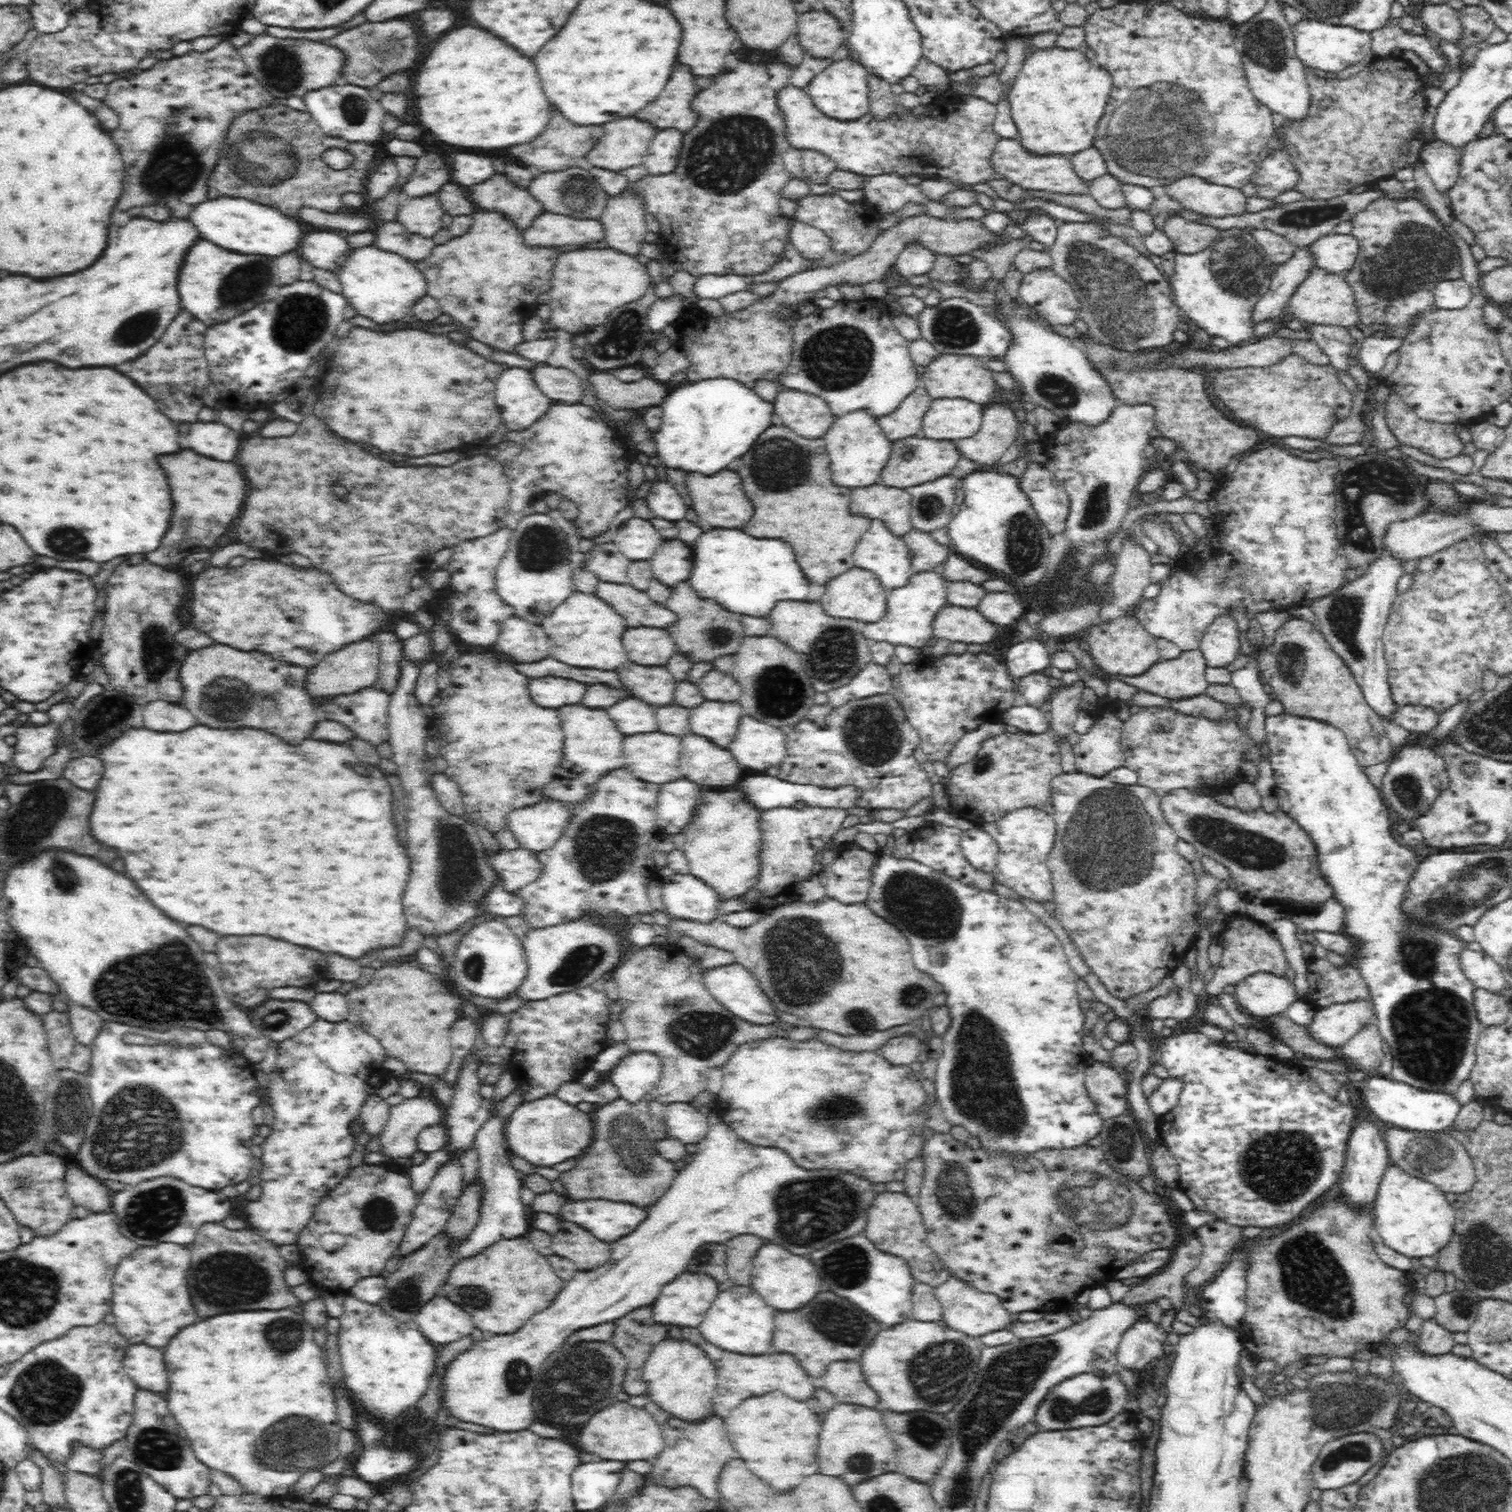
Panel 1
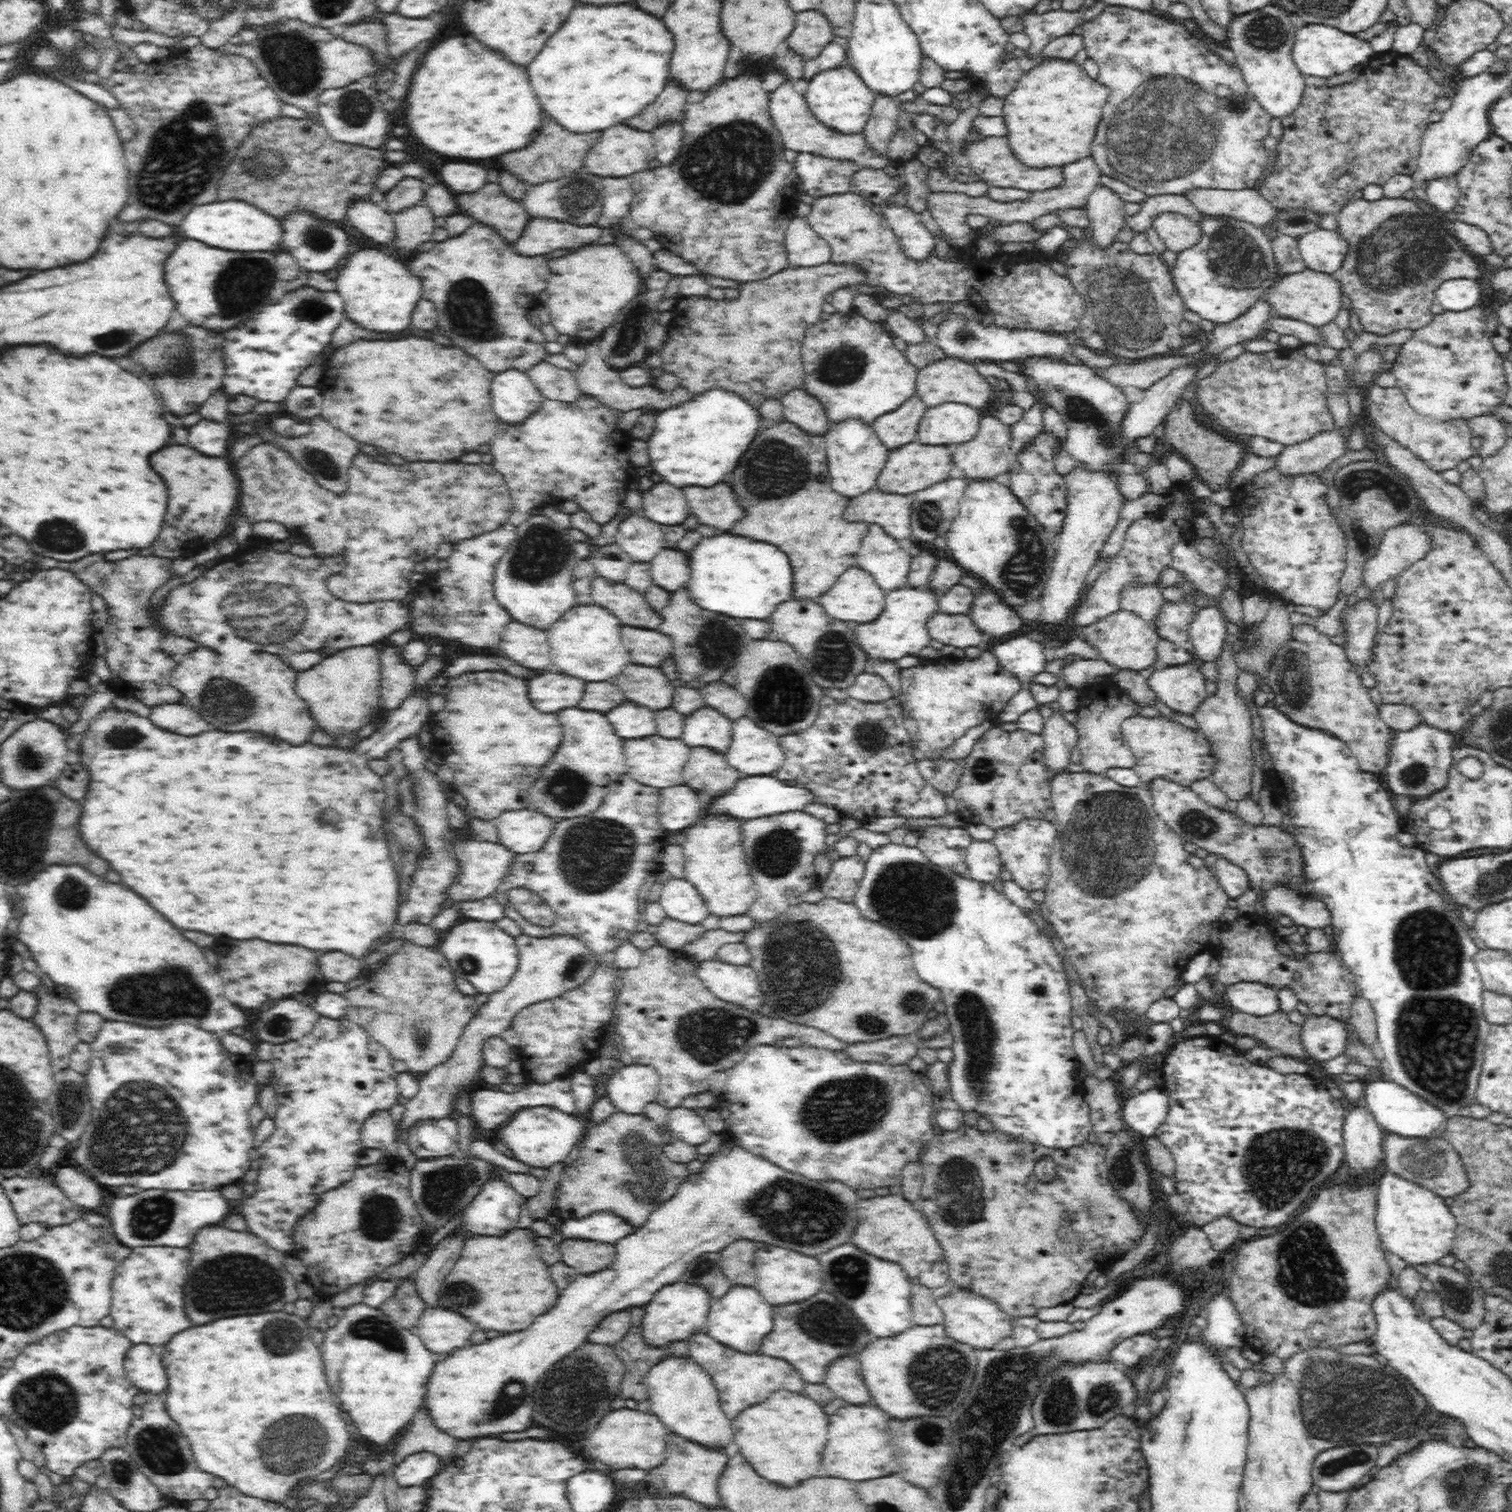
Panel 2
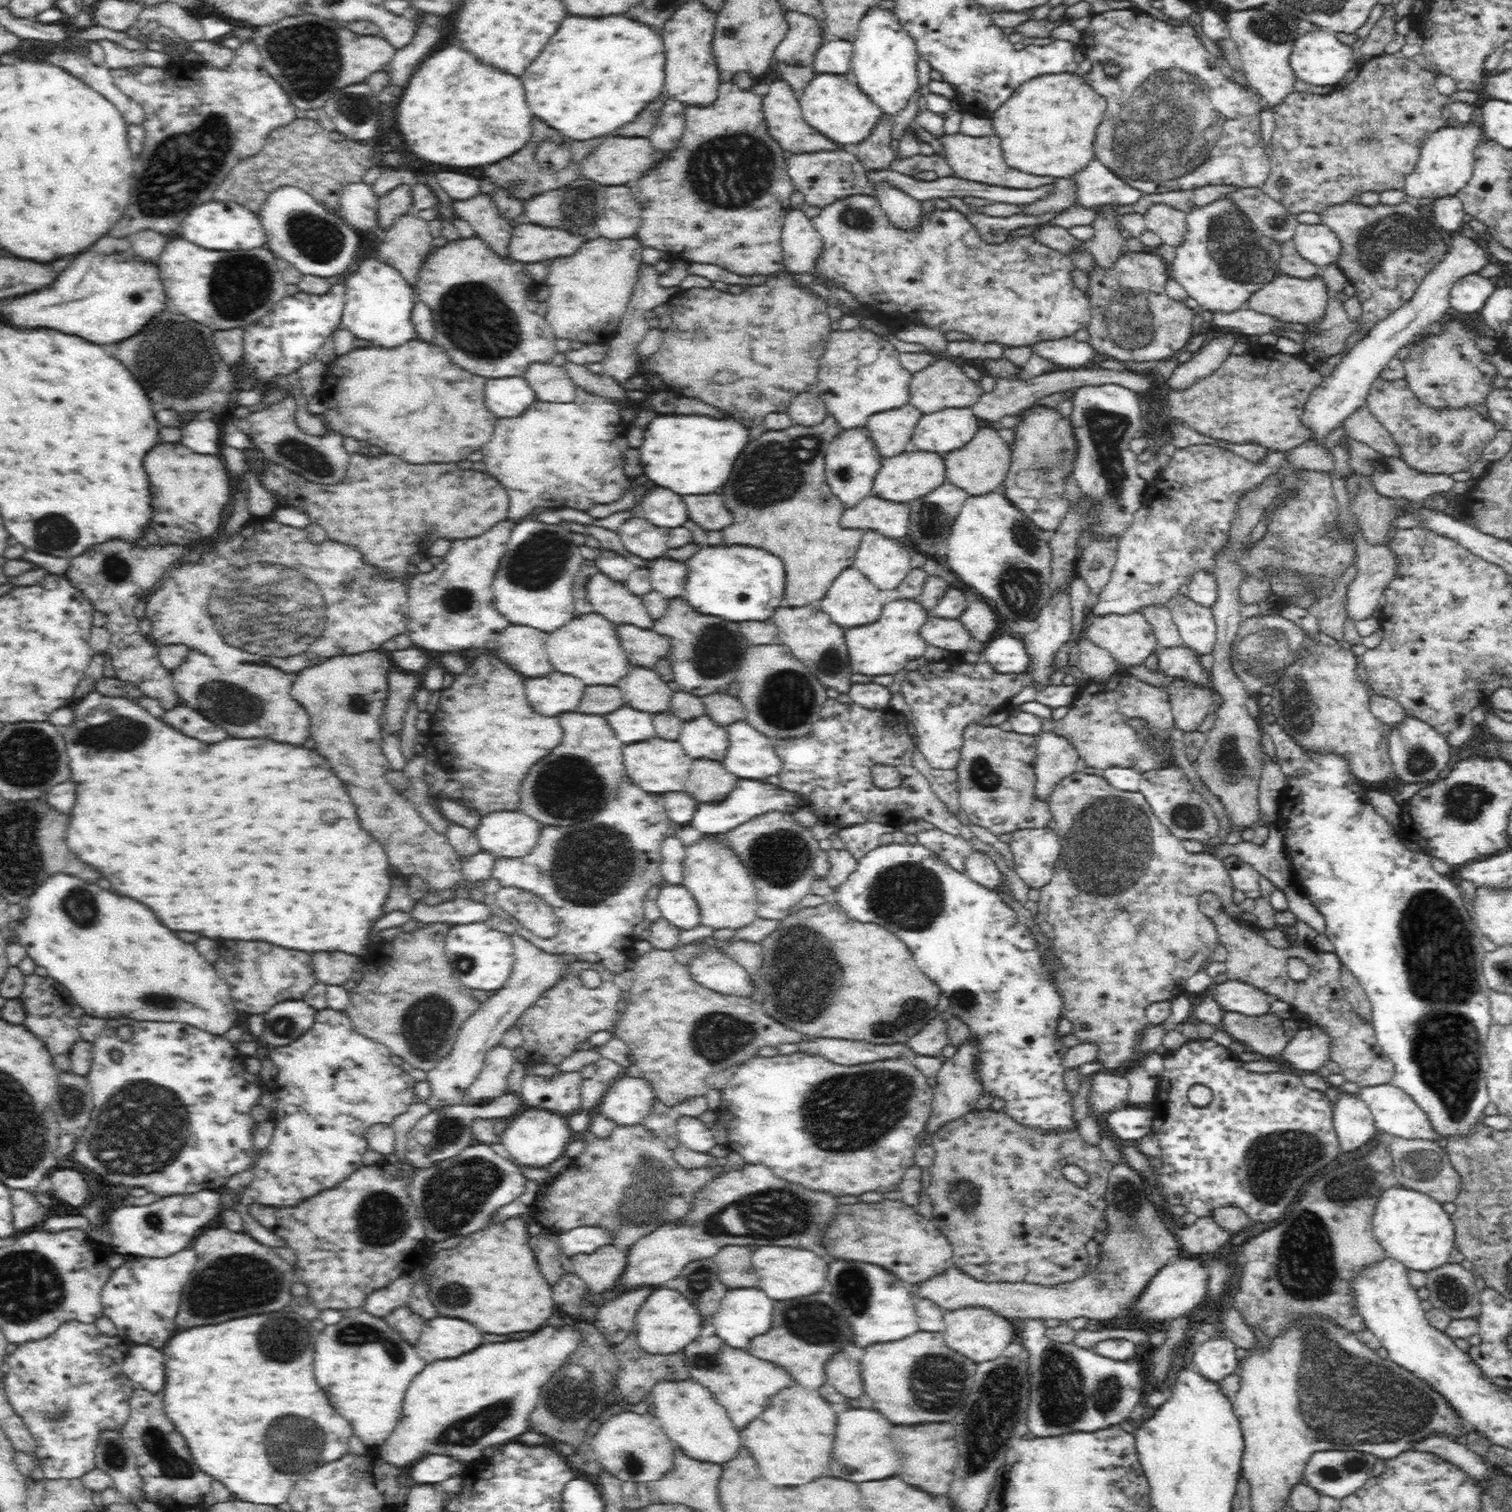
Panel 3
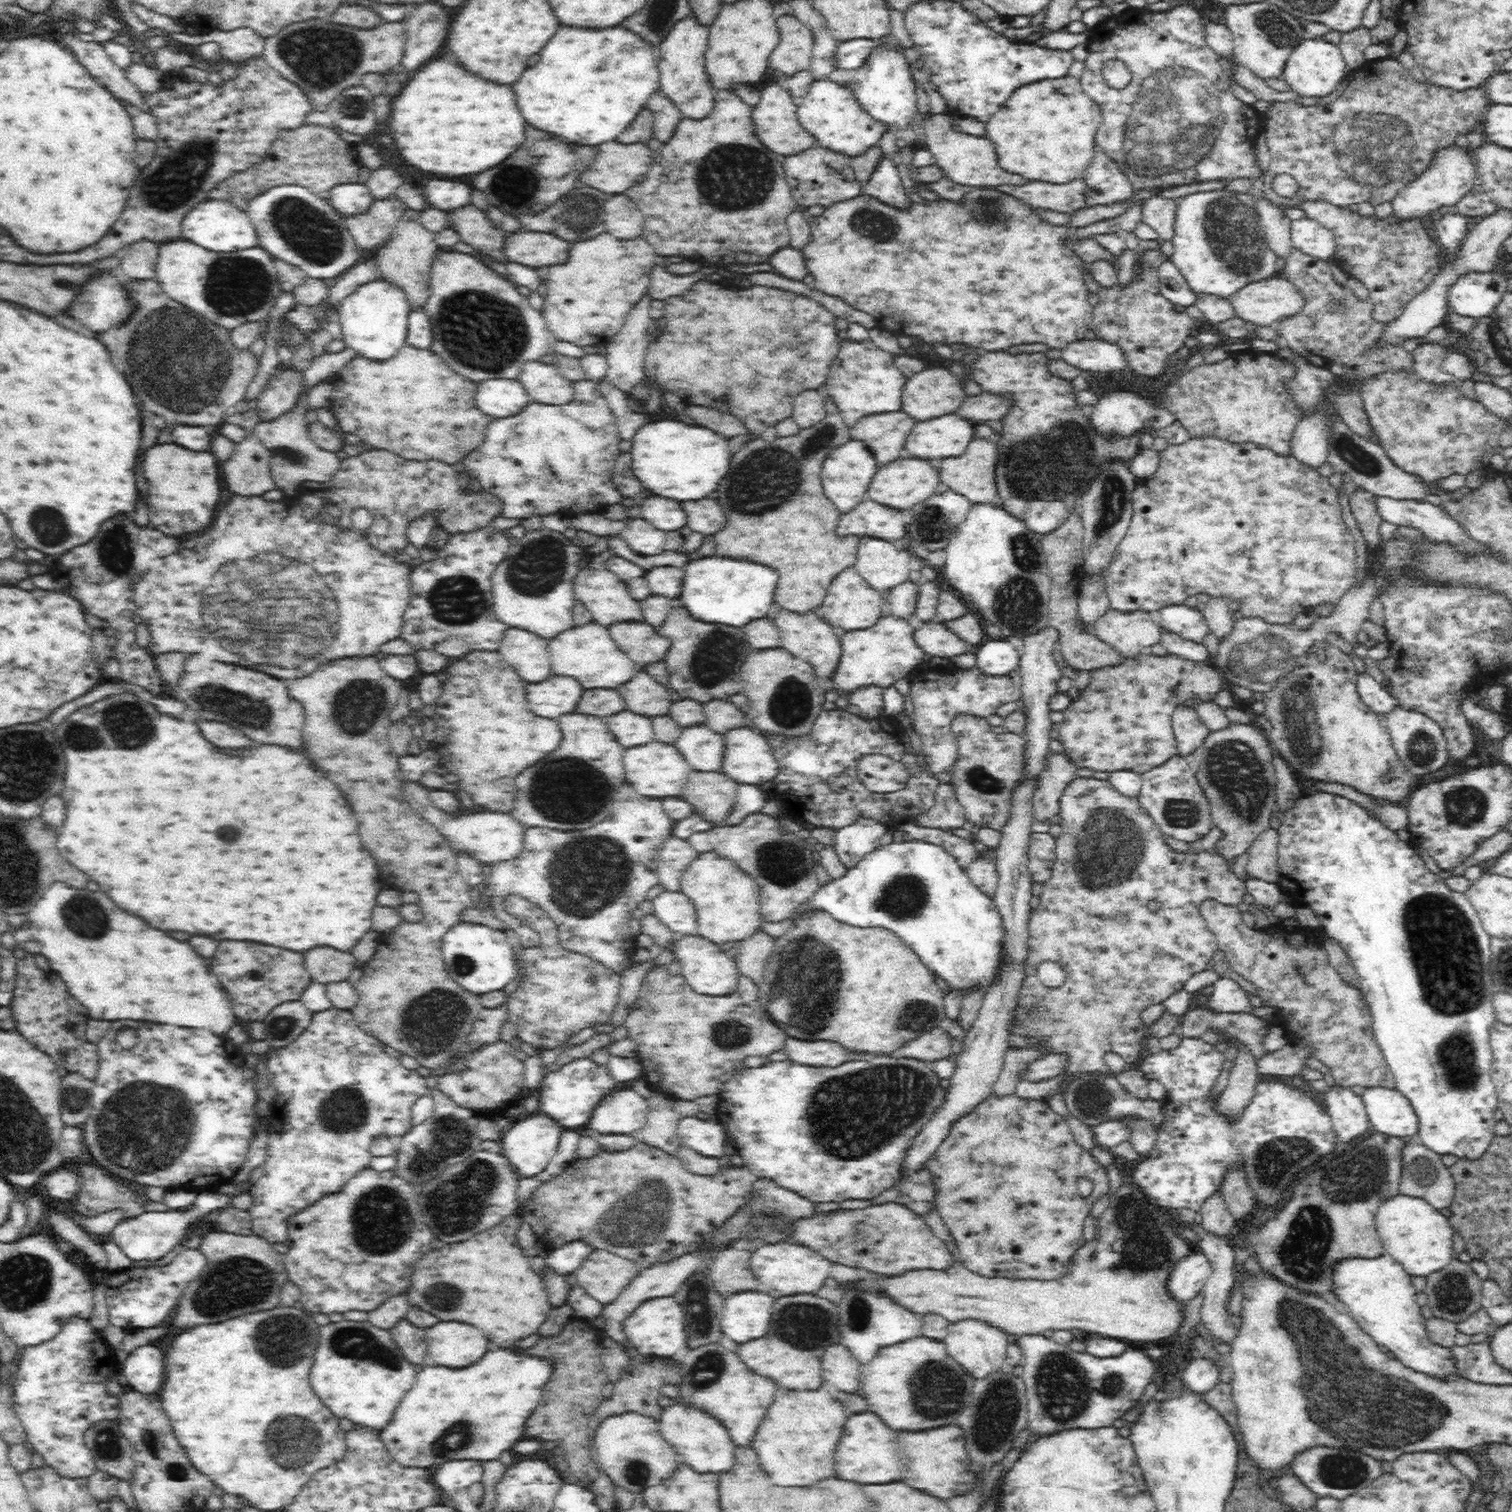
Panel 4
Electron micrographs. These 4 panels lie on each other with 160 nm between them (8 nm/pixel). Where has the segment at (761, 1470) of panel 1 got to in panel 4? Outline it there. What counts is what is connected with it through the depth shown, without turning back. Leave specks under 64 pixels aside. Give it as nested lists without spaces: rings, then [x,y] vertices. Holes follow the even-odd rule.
[[[824,1384],[818,1390],[778,1390],[752,1446],[778,1486],[812,1486],[818,1480],[836,1476],[832,1458],[846,1420],[848,1414],[842,1402]]]

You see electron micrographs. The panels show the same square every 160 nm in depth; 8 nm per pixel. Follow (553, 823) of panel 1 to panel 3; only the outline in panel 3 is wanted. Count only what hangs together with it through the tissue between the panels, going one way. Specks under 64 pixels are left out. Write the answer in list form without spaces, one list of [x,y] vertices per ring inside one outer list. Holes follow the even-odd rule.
[[[494,811],[480,815],[478,824],[470,828],[470,831],[481,851],[488,852],[497,858],[521,858],[533,847],[541,827],[540,823],[519,811]]]

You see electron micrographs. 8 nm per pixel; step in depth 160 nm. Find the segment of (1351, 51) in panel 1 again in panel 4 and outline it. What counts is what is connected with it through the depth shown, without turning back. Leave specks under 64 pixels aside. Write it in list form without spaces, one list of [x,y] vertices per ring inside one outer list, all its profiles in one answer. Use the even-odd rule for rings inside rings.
[[[1306,38],[1293,48],[1281,78],[1288,84],[1288,88],[1301,98],[1321,99],[1338,88],[1347,71],[1346,63],[1337,45],[1323,41],[1321,38]]]

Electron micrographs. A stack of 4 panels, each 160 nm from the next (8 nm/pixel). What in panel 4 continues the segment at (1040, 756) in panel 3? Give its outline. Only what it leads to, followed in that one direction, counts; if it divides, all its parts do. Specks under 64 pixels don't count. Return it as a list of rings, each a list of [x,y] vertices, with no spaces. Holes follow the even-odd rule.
[[[1052,754],[1048,770],[1043,772],[1041,783],[1033,798],[1034,820],[1048,822],[1059,815],[1064,789],[1077,779],[1076,769],[1066,754]]]

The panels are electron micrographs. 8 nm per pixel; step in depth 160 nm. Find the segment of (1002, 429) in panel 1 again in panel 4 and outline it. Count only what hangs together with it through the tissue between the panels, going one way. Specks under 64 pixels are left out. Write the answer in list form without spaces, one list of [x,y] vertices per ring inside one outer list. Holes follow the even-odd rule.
[[[972,439],[962,456],[943,459],[941,467],[937,469],[940,488],[946,486],[948,490],[954,490],[973,505],[992,504],[1000,507],[1001,502],[994,482],[995,462],[996,445],[992,439]]]

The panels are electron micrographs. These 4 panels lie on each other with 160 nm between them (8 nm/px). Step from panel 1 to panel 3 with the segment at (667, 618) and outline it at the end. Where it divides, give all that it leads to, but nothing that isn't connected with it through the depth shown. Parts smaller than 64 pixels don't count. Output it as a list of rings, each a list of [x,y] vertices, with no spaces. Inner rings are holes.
[[[600,571],[588,576],[585,594],[596,615],[610,620],[612,624],[634,624],[642,628],[654,626],[654,620],[644,610],[642,600],[621,581],[610,580]]]

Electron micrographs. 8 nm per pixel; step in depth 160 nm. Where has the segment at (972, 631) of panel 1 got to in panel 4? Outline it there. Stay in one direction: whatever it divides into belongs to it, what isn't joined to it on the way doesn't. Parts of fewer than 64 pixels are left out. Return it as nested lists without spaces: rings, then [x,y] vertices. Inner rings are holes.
[[[932,621],[916,623],[912,636],[918,648],[931,657],[951,659],[968,650],[968,644],[960,637],[950,632],[943,624]]]

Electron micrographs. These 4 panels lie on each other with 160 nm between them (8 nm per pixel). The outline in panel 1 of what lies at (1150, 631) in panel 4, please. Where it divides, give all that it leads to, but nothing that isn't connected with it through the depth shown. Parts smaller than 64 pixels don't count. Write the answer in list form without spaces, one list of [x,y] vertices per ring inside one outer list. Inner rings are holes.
[[[1123,615],[1114,619],[1102,620],[1098,626],[1088,628],[1088,634],[1085,636],[1088,653],[1103,673],[1138,676],[1160,662],[1157,638],[1142,626],[1142,622],[1136,616]]]

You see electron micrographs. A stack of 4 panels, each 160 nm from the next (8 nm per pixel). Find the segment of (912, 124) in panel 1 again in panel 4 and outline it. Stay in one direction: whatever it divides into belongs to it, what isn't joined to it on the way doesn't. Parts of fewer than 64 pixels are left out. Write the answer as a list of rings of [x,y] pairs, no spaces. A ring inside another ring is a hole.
[[[772,84],[762,90],[758,105],[752,108],[750,117],[755,138],[774,154],[790,156],[816,146],[815,139],[797,122],[797,106],[793,97],[778,84]]]

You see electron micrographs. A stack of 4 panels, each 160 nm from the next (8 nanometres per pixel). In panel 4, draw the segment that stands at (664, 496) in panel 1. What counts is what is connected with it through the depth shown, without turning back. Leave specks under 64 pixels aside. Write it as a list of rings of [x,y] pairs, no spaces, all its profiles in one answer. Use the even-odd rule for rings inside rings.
[[[652,498],[652,500],[644,500],[644,502],[646,504],[641,506],[641,516],[650,521],[656,530],[664,530],[665,533],[669,533],[686,526],[684,512],[678,508],[678,504],[666,500],[666,498]]]

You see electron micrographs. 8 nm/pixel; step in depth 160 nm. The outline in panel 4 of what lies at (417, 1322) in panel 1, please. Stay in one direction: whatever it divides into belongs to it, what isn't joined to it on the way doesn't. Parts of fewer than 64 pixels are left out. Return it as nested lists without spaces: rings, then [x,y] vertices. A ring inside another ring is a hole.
[[[442,1322],[426,1329],[427,1356],[434,1365],[465,1369],[478,1364],[488,1354],[486,1336],[462,1322]]]

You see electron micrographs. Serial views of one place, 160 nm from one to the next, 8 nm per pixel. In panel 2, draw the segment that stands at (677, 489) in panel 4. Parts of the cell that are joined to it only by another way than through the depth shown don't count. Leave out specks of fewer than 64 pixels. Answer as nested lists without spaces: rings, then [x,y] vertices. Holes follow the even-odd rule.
[[[722,390],[698,395],[682,406],[663,410],[656,415],[654,430],[648,440],[650,468],[676,488],[710,488],[736,468],[739,458],[760,431],[759,419],[759,411],[750,403]]]

